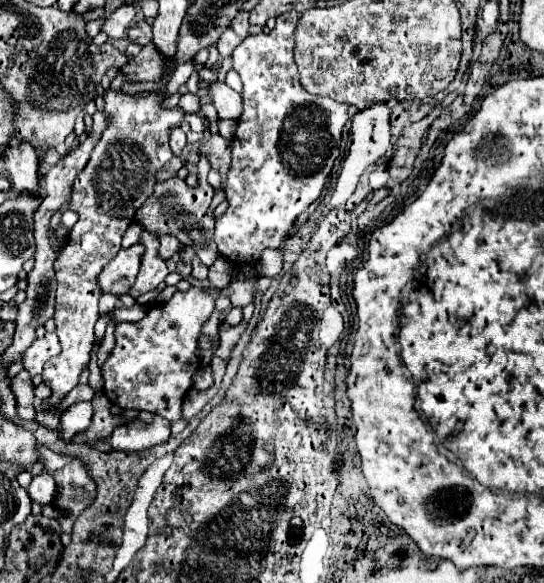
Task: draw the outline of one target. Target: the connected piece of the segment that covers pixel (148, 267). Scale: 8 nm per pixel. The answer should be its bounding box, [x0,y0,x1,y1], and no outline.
[130,231,168,297]

